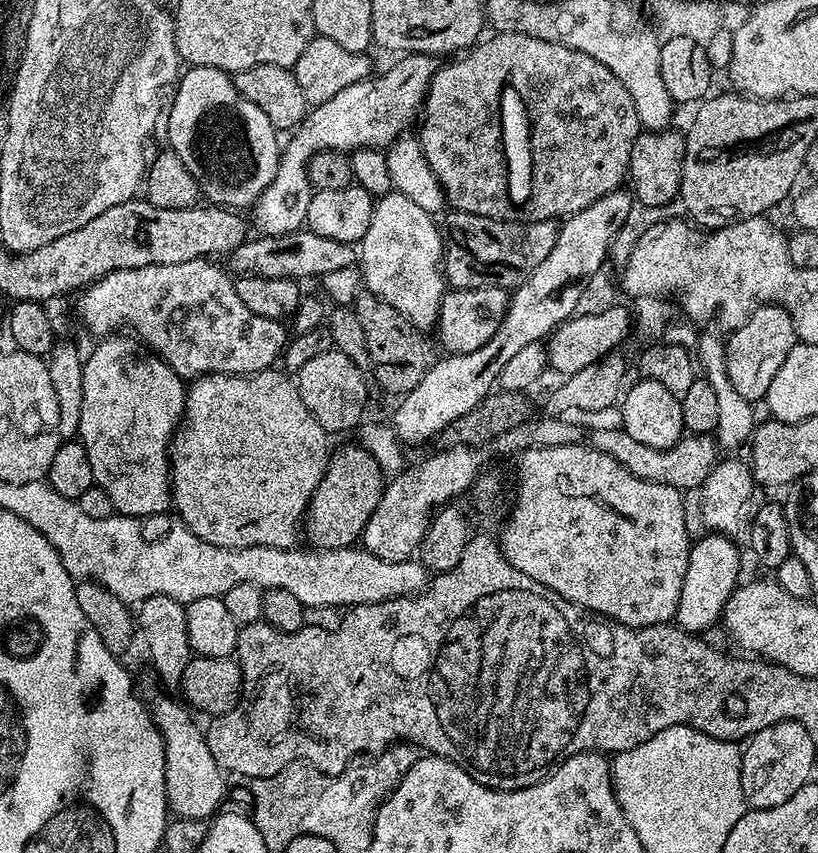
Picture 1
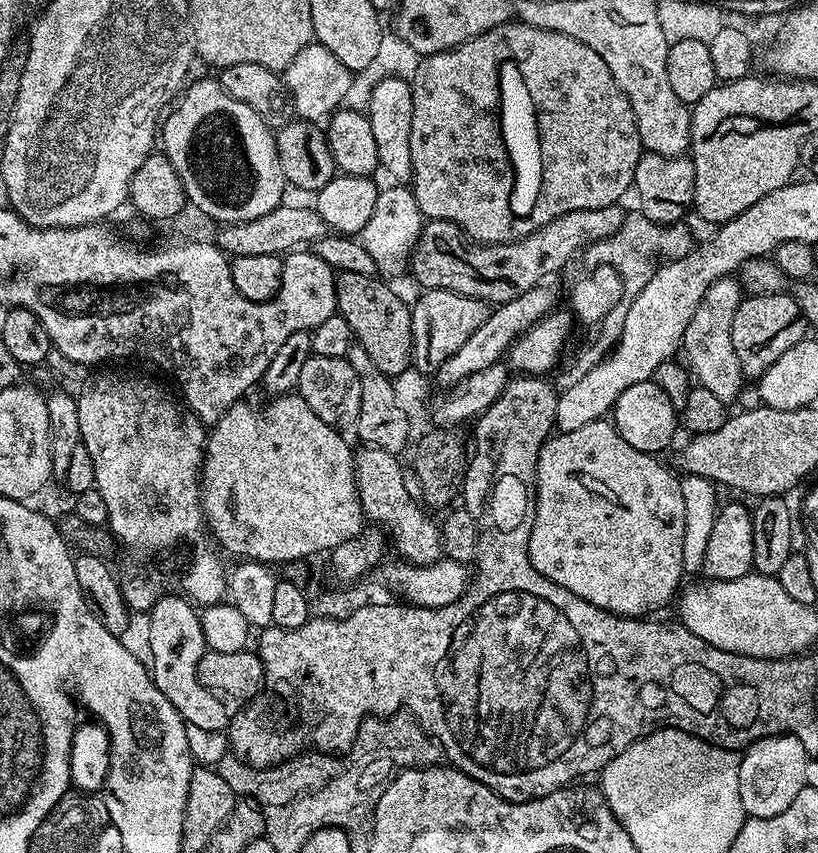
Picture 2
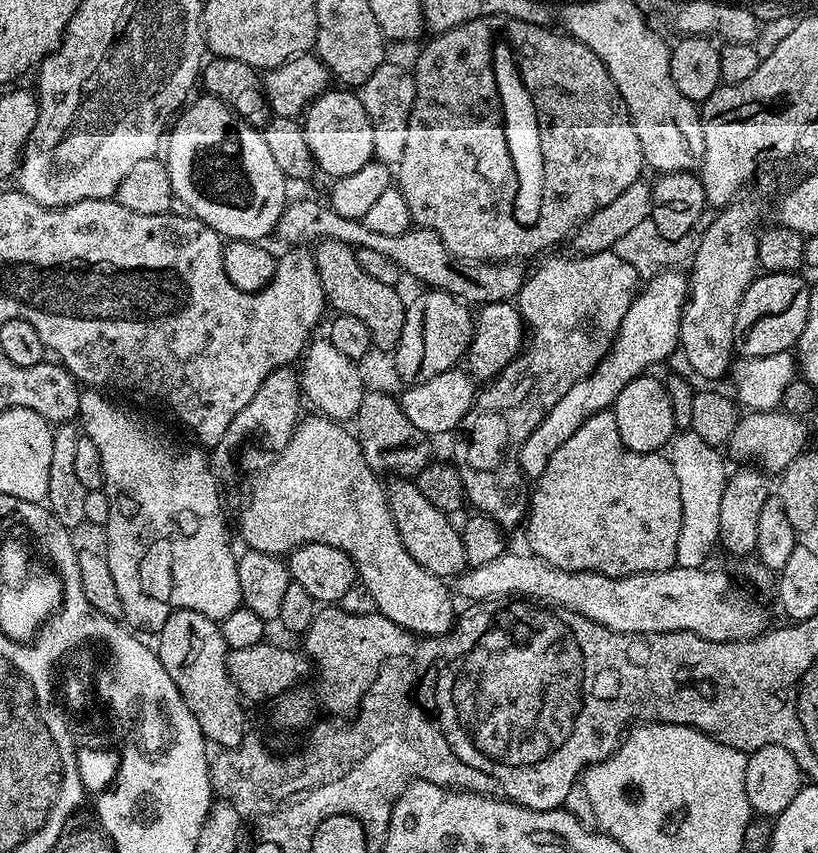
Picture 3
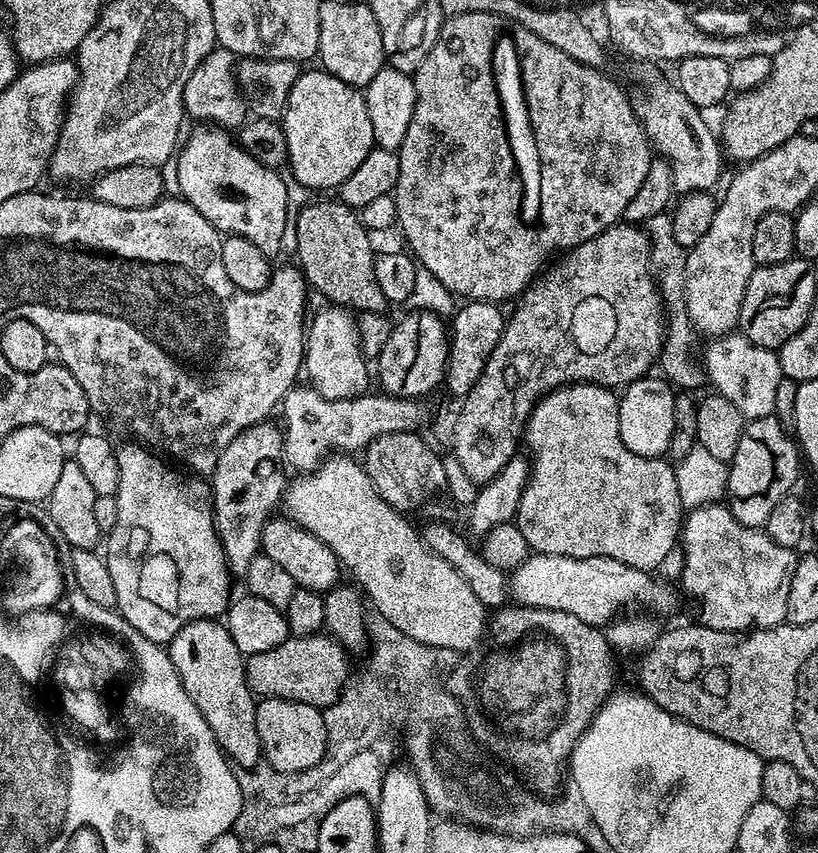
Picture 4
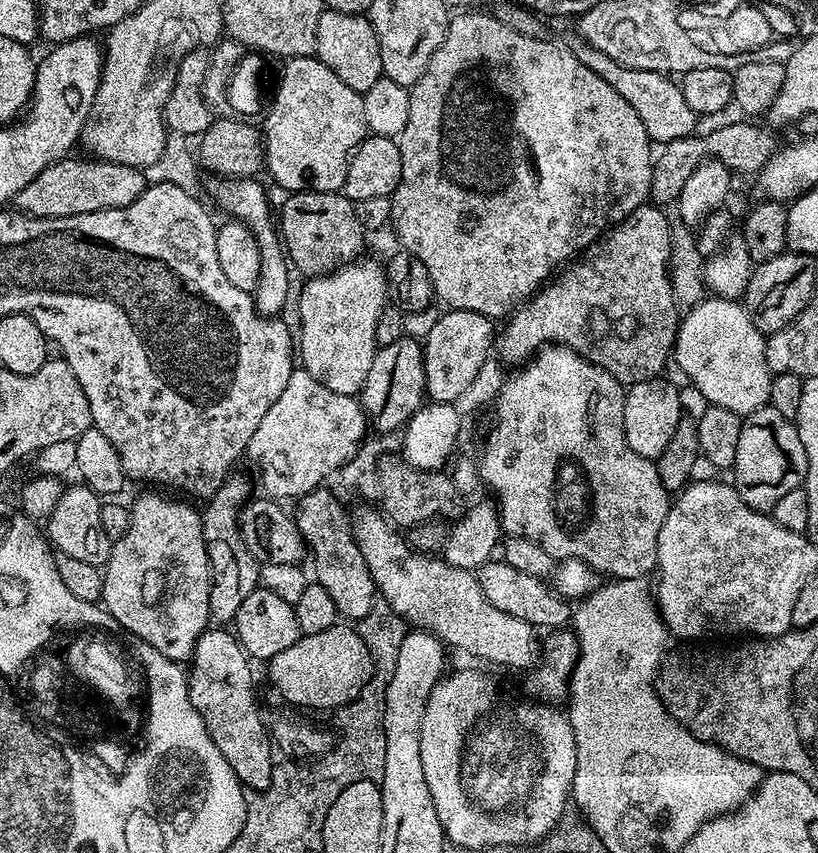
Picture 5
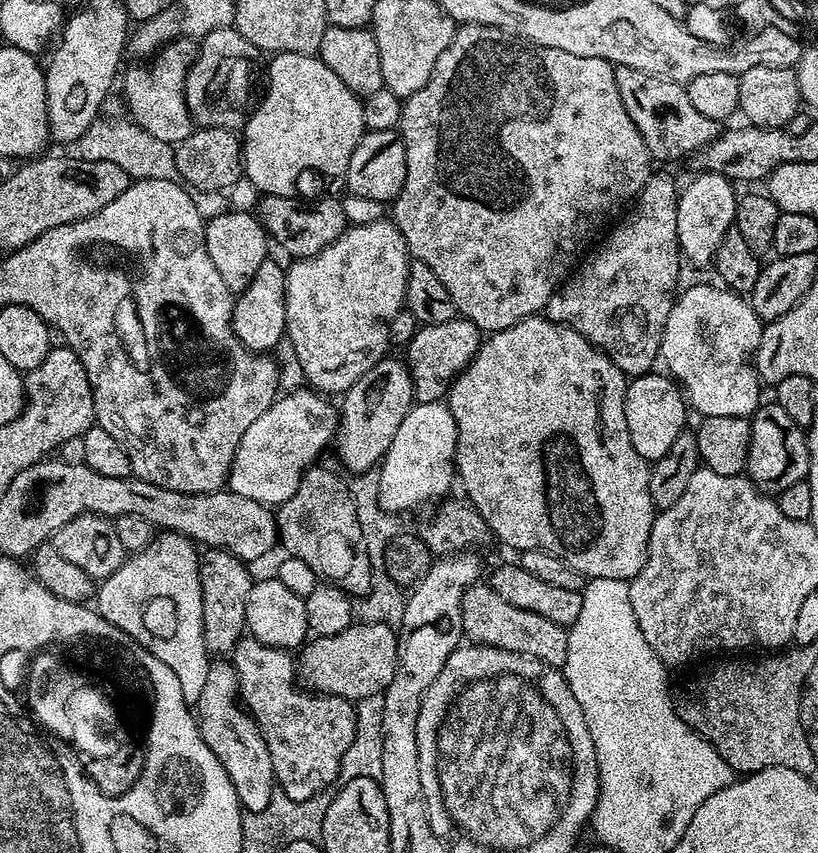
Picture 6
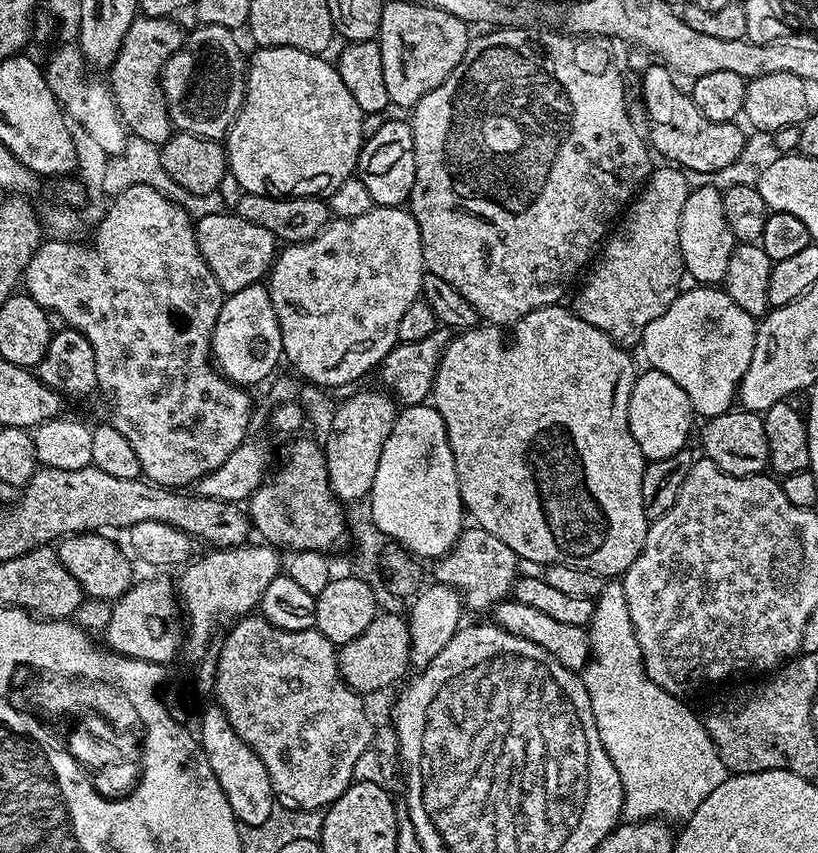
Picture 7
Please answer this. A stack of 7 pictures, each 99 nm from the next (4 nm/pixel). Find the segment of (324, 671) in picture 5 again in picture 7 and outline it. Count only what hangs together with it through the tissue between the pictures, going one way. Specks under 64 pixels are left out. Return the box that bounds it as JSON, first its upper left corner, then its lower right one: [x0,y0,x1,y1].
[336,611,410,694]

